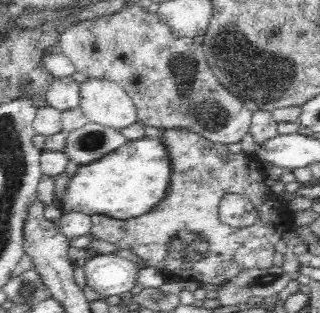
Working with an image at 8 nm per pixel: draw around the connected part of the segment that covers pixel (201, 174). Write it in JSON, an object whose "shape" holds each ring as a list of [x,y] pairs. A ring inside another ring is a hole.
{"shape":[[[163,130],[161,141],[172,151],[172,161],[174,161],[174,175],[168,197],[151,211],[151,214],[125,222],[109,218],[107,215],[91,215],[91,237],[109,241],[119,250],[129,249],[131,253],[141,257],[148,267],[154,268],[165,277],[177,280],[197,281],[217,286],[237,277],[241,271],[273,267],[275,247],[283,239],[283,233],[294,229],[295,213],[287,202],[269,191],[266,185],[266,166],[263,161],[253,154],[231,153],[227,146],[209,142],[201,135],[188,130]],[[232,194],[243,195],[255,205],[258,217],[253,226],[239,229],[224,225],[220,221],[221,199]]]}

